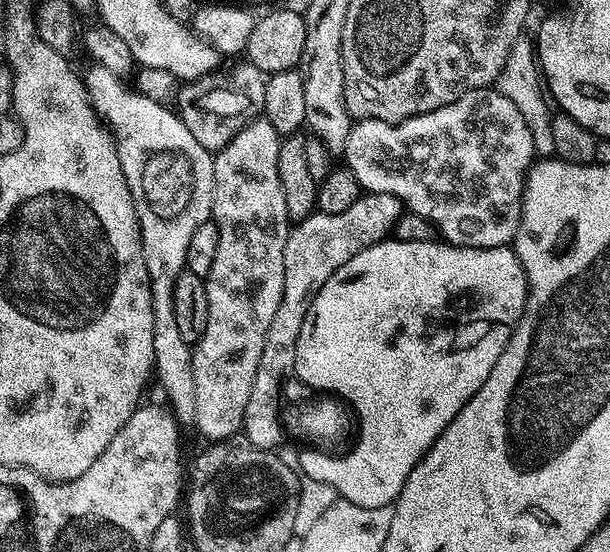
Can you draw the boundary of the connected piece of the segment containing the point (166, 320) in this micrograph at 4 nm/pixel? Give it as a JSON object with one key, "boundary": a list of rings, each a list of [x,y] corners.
{"boundary":[[[96,64],[90,65],[89,71],[84,71],[83,83],[85,92],[89,97],[89,103],[93,106],[93,111],[97,113],[97,117],[102,123],[107,124],[107,129],[113,135],[113,142],[117,145],[117,155],[119,156],[119,168],[123,168],[123,180],[127,180],[127,188],[131,192],[131,200],[133,207],[137,213],[137,223],[141,229],[141,251],[143,252],[143,260],[147,264],[147,272],[149,273],[149,287],[151,288],[151,308],[153,309],[153,367],[155,369],[155,380],[161,384],[164,392],[164,401],[171,407],[173,414],[176,415],[178,422],[182,424],[195,423],[195,372],[193,371],[193,352],[191,344],[187,340],[183,340],[183,335],[179,332],[179,327],[175,324],[175,304],[173,303],[173,293],[175,292],[175,280],[181,275],[185,269],[185,257],[187,256],[187,243],[191,241],[191,236],[195,232],[195,228],[199,228],[199,224],[210,221],[213,216],[213,154],[203,148],[203,144],[199,144],[199,140],[195,140],[195,136],[191,136],[191,132],[187,132],[187,124],[183,124],[181,115],[174,112],[170,107],[163,104],[155,104],[155,100],[147,100],[147,96],[143,96],[132,85],[125,83],[126,79],[115,72],[107,72],[107,68]]]}

